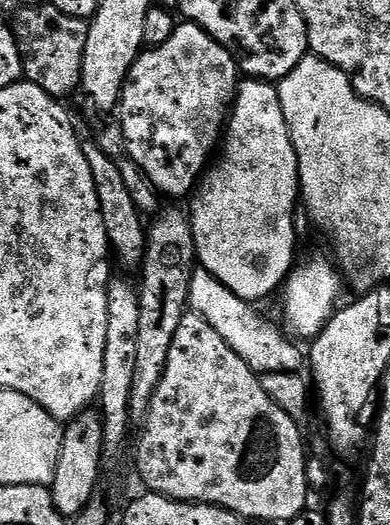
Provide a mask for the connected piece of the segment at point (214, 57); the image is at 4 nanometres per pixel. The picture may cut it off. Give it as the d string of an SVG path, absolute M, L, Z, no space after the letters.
M189 20L175 25L172 36L168 36L168 40L164 40L164 44L143 49L142 53L139 54L138 59L132 64L132 68L128 72L126 82L122 86L122 96L120 99L122 118L120 118L120 125L125 142L125 153L130 160L139 166L147 181L150 182L150 185L153 186L159 195L165 196L166 198L167 196L170 198L182 198L186 193L189 195L191 191L197 187L204 171L207 169L208 163L211 161L212 155L215 153L216 147L219 145L220 139L223 137L224 127L228 121L228 111L231 109L239 85L240 67L238 63L234 61L233 54L225 50L224 47L219 44L215 38L210 37L205 30L201 30L195 22Z

